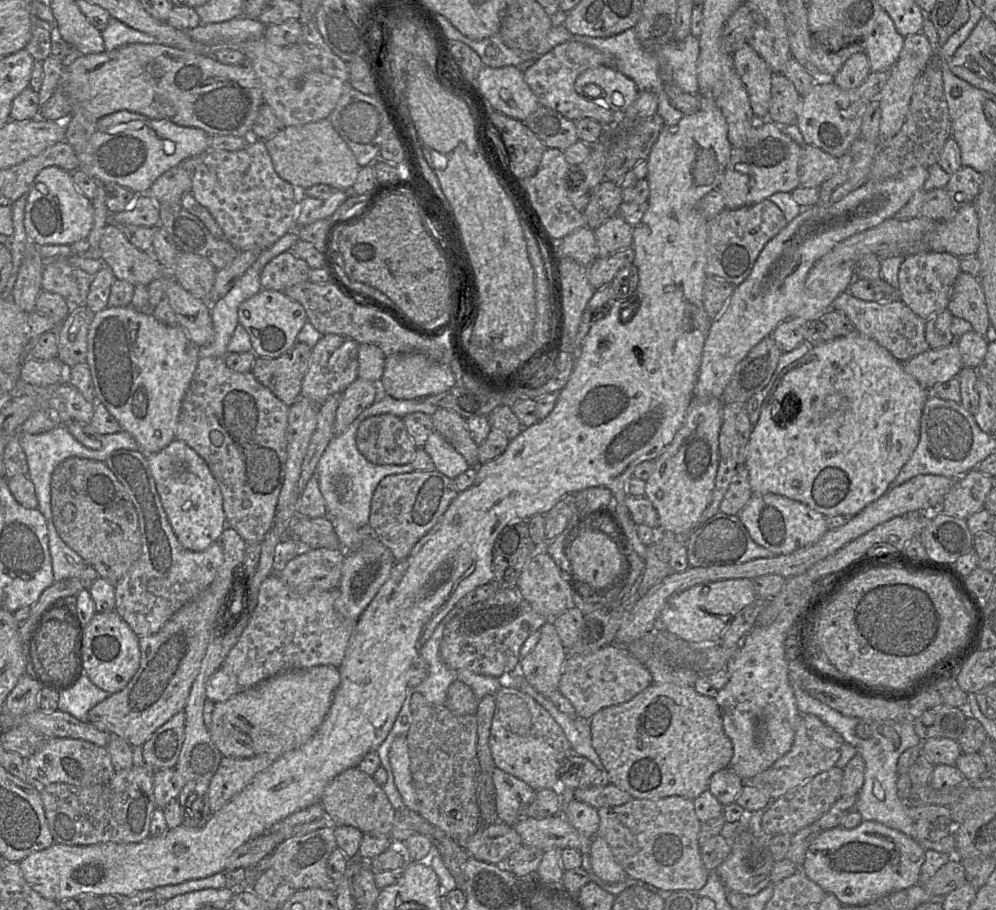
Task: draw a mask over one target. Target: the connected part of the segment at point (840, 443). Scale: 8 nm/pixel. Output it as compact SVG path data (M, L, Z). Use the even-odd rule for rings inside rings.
M854 330L847 336L812 347L803 357L785 367L779 375L773 374L772 379L775 379L774 384L762 404L760 417L753 426L747 445L745 467L748 469L753 495L777 494L799 501L825 517L842 515L850 518L891 488L891 483L911 458L919 443L921 415L930 393L904 370L902 361L896 359L877 341ZM777 412L781 418L775 423L774 416Z

